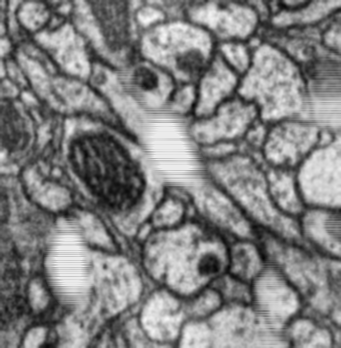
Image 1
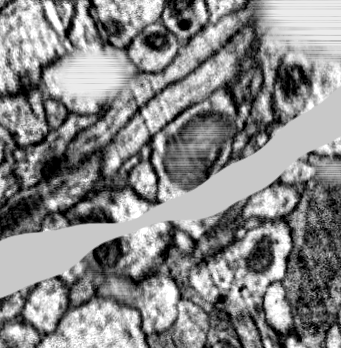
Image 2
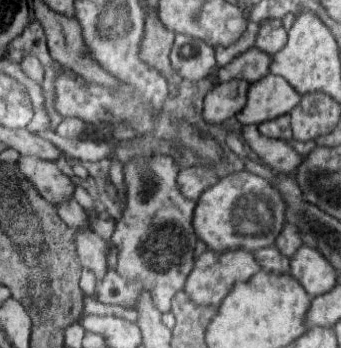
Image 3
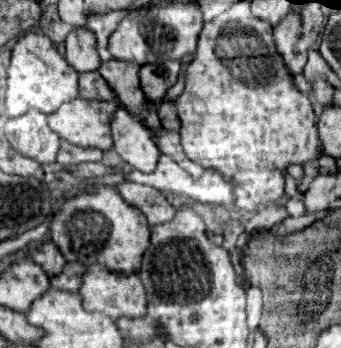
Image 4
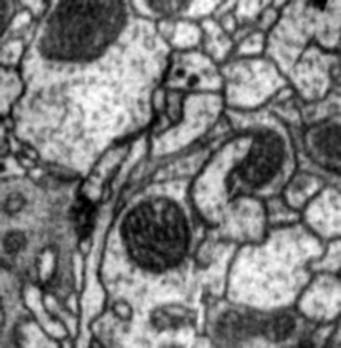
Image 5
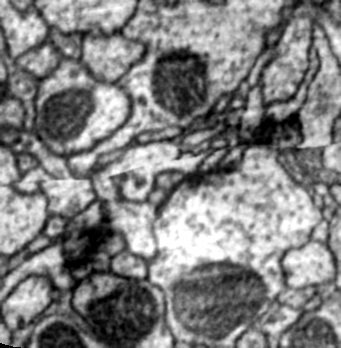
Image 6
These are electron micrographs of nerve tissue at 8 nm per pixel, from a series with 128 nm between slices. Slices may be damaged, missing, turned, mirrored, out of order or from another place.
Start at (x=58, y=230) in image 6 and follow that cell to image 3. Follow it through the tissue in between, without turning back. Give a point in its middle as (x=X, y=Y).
(x=253, y=66)

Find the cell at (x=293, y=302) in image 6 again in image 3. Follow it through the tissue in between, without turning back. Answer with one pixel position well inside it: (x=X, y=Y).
(x=31, y=66)

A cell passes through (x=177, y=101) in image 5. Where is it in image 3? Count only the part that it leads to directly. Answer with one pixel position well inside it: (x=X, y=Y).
(x=158, y=41)

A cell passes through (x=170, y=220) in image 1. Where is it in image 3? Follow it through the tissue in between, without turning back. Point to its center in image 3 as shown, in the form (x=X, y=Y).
(x=193, y=181)

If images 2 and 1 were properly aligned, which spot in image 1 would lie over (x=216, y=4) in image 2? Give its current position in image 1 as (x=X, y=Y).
(x=83, y=52)

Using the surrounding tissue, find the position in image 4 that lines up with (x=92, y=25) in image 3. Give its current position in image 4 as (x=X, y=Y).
(x=259, y=54)

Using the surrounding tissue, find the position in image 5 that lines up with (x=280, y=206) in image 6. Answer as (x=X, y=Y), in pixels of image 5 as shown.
(x=53, y=133)

